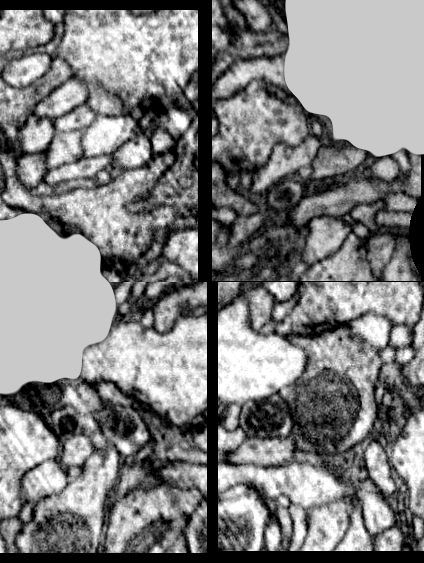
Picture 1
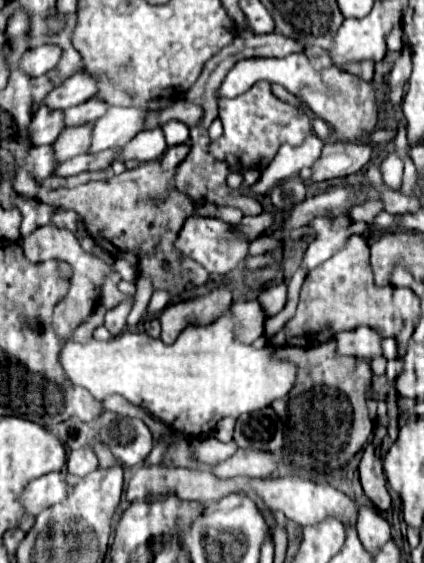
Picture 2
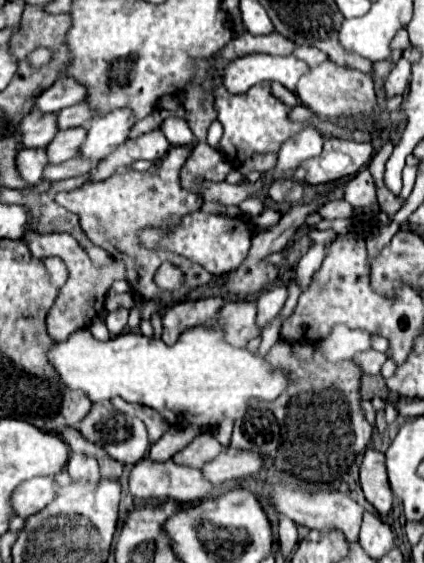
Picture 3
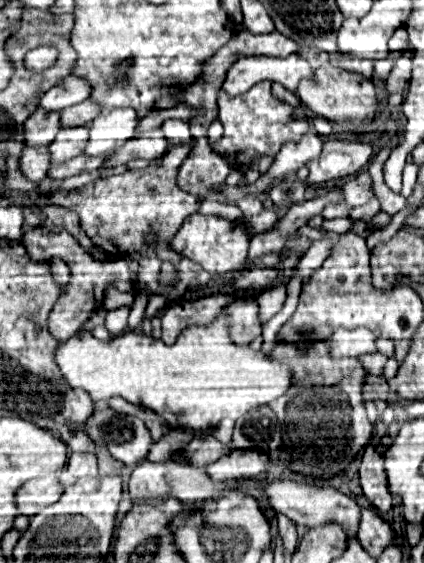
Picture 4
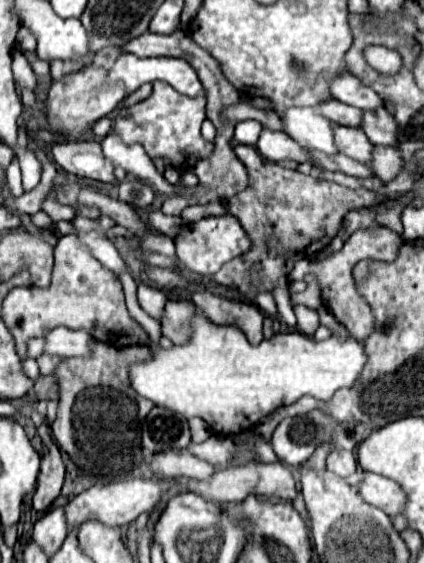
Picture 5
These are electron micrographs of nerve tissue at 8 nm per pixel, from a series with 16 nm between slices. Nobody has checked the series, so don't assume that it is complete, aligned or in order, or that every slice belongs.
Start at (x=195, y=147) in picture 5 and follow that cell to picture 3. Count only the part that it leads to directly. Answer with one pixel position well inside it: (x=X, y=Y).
(x=255, y=122)

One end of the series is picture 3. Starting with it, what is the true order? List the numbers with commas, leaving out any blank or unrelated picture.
3, 4, 5, 2, 1

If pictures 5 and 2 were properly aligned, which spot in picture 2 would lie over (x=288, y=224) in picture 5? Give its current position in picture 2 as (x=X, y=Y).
(x=135, y=224)

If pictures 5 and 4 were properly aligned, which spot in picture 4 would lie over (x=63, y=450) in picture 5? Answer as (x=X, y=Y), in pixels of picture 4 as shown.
(x=360, y=450)

